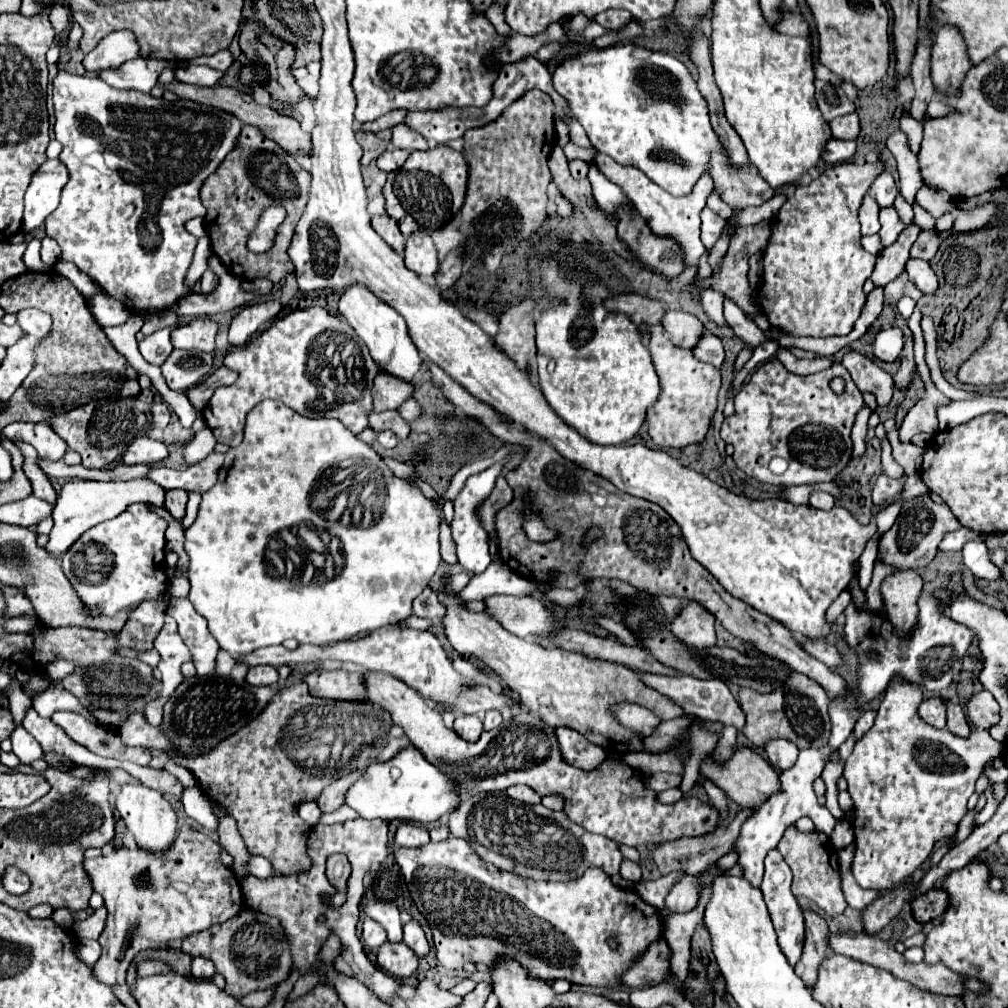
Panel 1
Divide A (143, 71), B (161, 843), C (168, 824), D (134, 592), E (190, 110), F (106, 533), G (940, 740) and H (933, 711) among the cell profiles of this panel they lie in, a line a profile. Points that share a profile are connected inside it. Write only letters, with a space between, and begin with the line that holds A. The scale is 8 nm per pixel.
A
B C
D F
E
G
H

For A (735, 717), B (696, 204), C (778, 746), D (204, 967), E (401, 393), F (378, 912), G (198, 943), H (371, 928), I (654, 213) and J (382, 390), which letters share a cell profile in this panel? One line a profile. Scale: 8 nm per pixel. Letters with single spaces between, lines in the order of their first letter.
A
B I
C
D
E J
F
G
H

